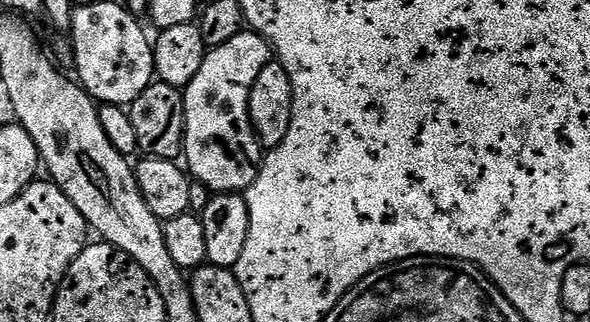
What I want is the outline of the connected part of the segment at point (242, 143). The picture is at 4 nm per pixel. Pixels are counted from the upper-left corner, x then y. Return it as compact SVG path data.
M245 32L234 36L234 40L226 40L226 44L211 47L202 60L202 68L198 68L198 76L183 87L184 96L184 152L183 161L186 170L195 181L201 182L209 192L216 194L234 194L247 192L254 184L260 171L262 147L256 134L252 131L252 121L248 115L250 88L254 88L254 80L258 80L258 72L273 61L274 51L263 34Z

